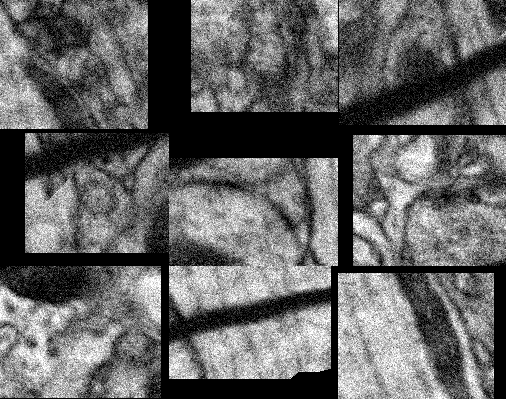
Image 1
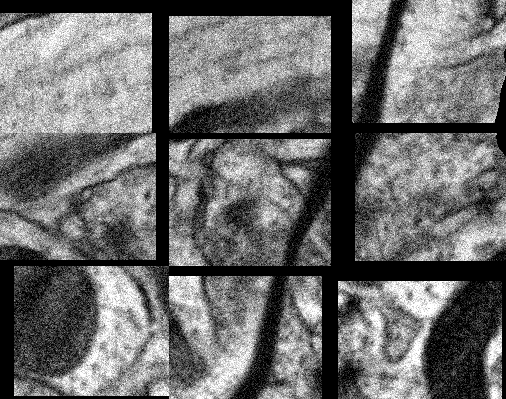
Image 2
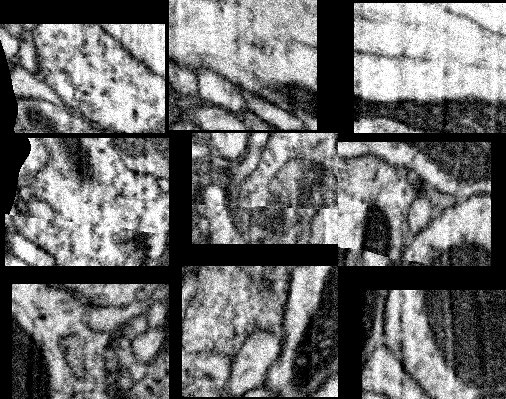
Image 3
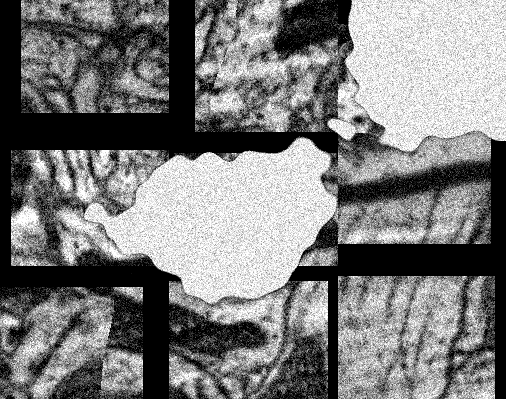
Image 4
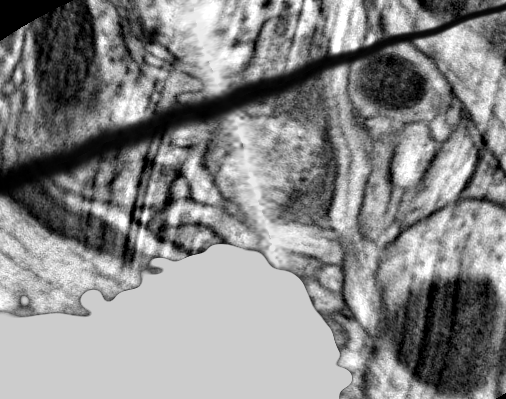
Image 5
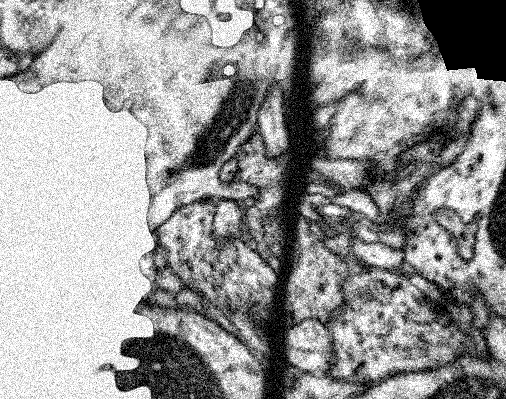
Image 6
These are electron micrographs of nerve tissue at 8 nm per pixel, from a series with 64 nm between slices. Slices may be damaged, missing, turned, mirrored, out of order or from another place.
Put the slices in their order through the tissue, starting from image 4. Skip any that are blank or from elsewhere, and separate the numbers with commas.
4, 3, 2, 6, 1, 5

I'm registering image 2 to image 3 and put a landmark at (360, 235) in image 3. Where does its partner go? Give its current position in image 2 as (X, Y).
(140, 236)

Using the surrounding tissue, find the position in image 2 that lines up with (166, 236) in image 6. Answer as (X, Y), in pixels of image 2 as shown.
(104, 195)

